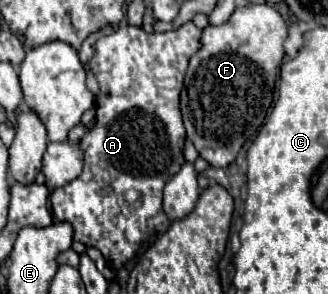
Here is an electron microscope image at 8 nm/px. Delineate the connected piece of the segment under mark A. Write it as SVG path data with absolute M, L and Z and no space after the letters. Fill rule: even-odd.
M193 21L167 33L145 33L135 25L119 25L113 33L99 37L95 45L95 55L89 61L89 67L99 83L99 95L95 97L95 127L83 135L79 145L83 151L83 173L69 185L55 189L51 195L51 207L59 221L69 221L73 225L73 239L85 247L97 247L113 269L121 269L137 255L143 243L163 229L163 187L185 163L185 127L181 121L180 92L184 87L189 59L199 49L201 31ZM127 191L139 193L139 209L137 205L133 207L127 203Z

